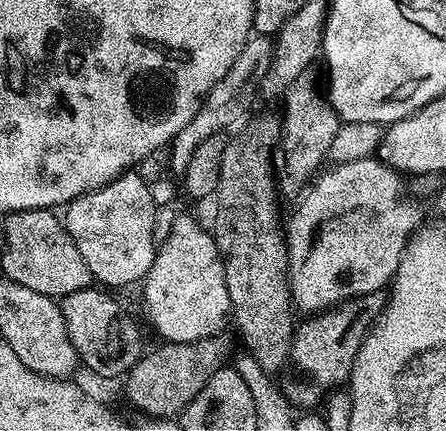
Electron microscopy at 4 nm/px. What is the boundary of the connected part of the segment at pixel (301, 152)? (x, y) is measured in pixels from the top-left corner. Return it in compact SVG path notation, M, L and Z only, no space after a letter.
M310 72L301 74L284 91L286 111L280 117L280 133L276 139L276 153L272 158L276 186L283 195L301 195L311 185L312 179L323 169L322 161L327 161L332 140L336 140L338 135L338 113L332 108L329 97L323 91L322 94L318 91L312 75Z

